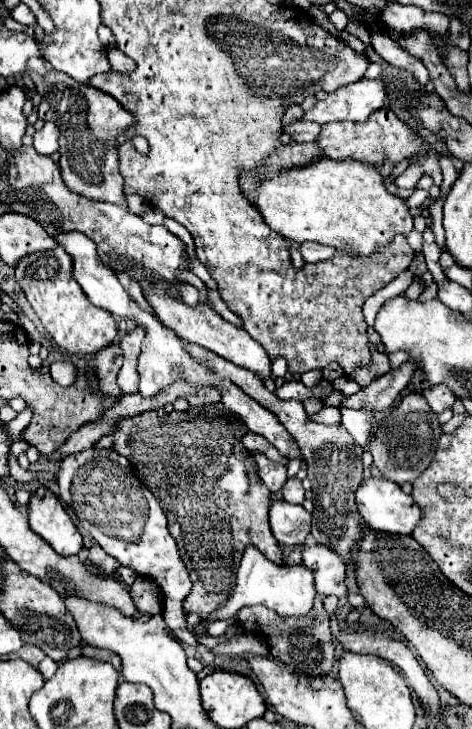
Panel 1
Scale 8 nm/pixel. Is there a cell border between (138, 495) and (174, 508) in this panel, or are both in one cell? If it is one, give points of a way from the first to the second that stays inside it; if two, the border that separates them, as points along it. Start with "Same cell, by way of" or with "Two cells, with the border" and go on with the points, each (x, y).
Two cells, with the border (113, 448), (115, 452), (129, 460), (139, 480), (149, 488), (160, 502), (161, 508), (165, 511), (168, 520), (169, 530), (181, 551), (192, 586)

